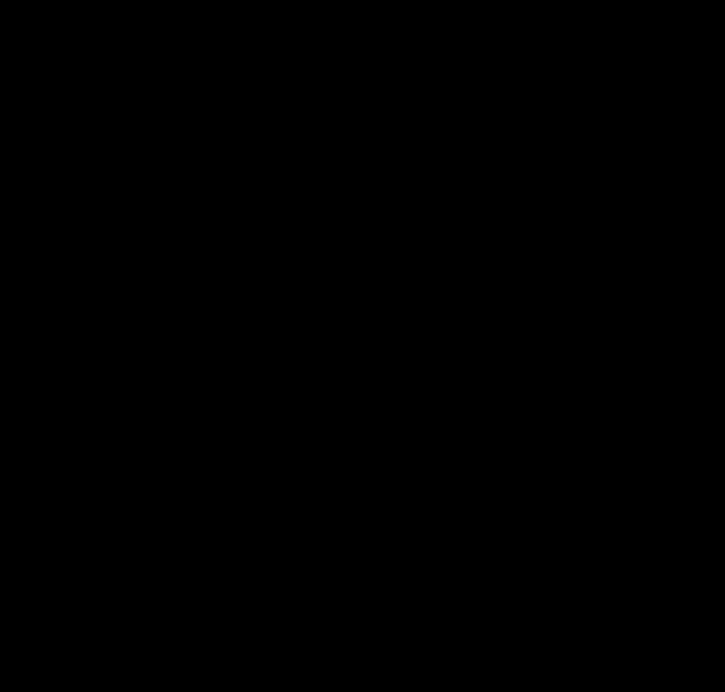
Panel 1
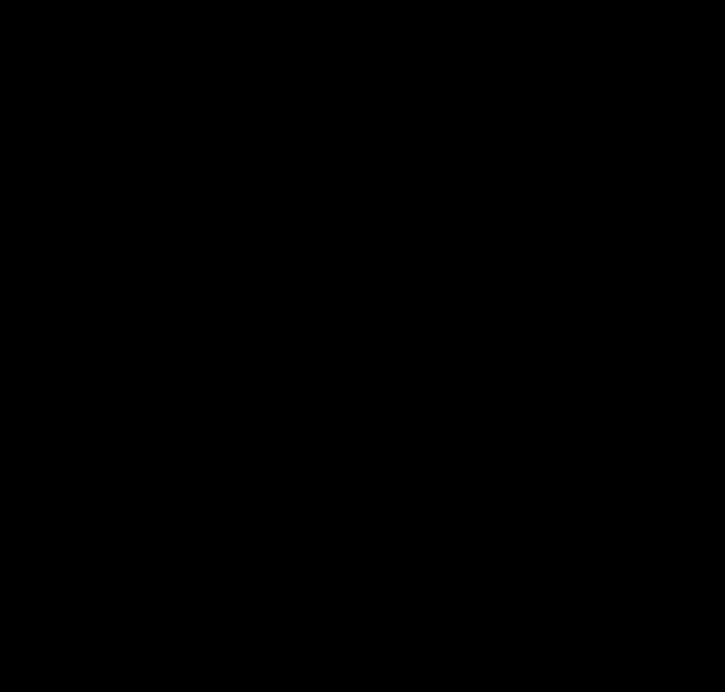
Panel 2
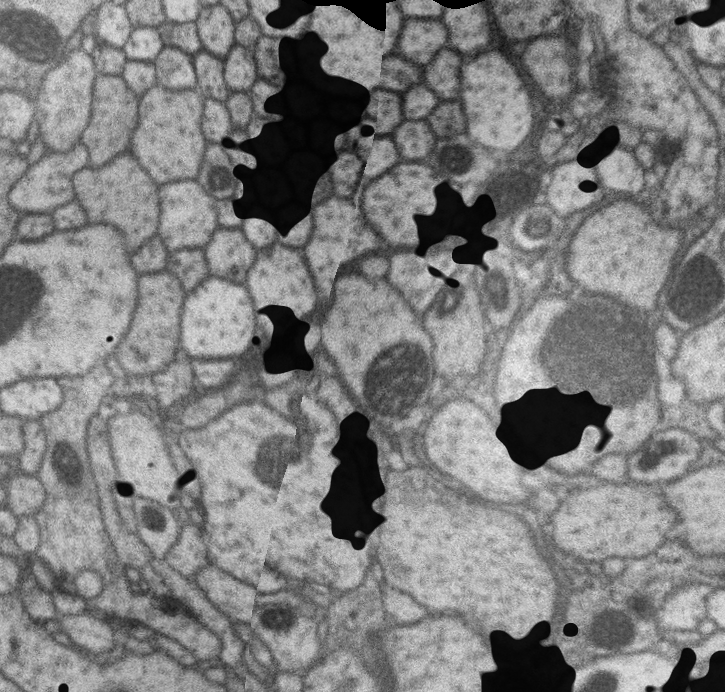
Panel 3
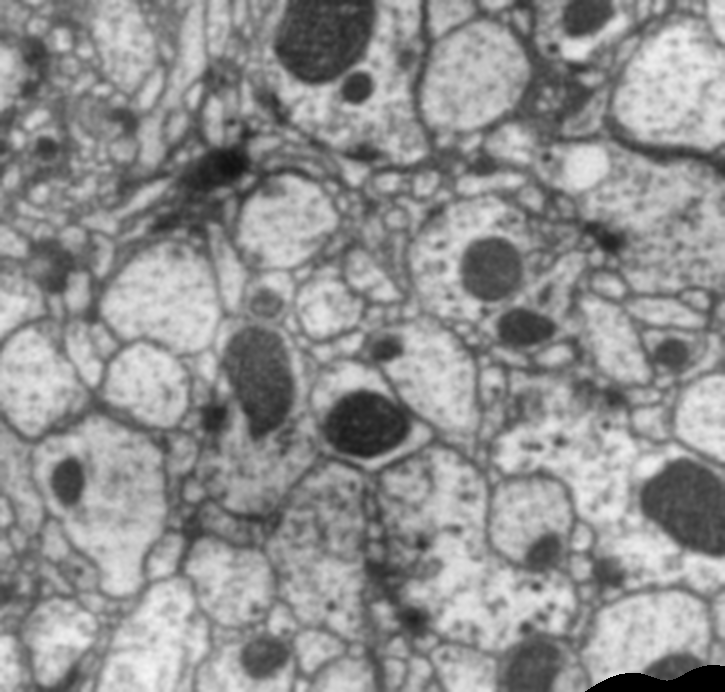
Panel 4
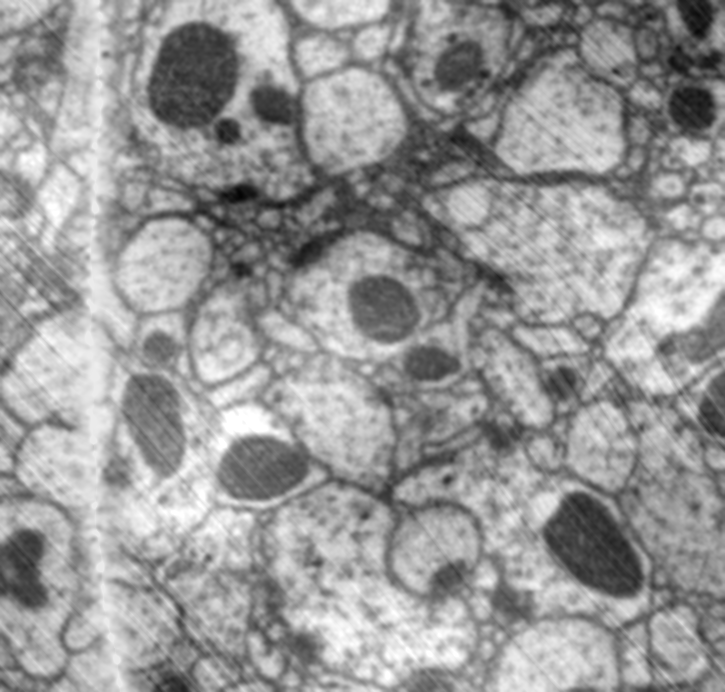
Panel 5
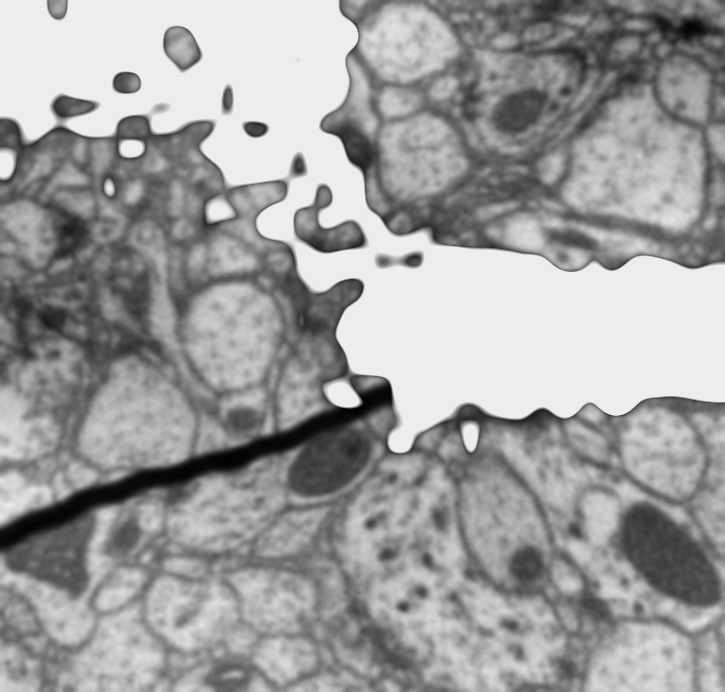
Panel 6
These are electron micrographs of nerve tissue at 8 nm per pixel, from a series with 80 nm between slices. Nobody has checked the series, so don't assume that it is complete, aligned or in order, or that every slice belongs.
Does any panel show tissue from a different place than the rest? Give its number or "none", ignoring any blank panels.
3

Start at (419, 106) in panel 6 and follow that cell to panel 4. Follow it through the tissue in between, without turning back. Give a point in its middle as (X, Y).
(447, 8)

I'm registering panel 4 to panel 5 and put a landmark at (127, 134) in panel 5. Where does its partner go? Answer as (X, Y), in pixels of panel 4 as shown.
(255, 83)

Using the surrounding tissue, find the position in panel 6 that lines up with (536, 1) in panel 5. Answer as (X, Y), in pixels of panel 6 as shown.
(605, 42)

